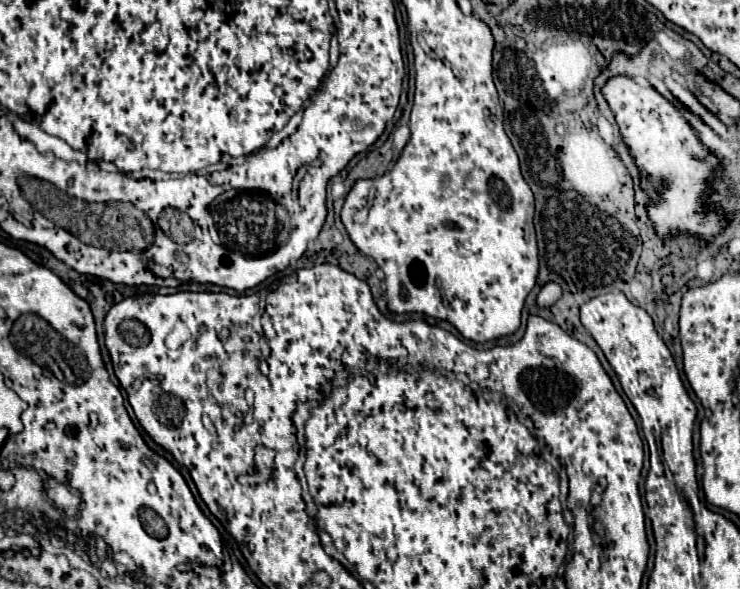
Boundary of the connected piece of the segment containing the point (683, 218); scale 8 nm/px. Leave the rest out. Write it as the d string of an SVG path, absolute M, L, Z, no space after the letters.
M617 76L605 84L603 94L615 114L625 144L631 148L637 160L643 176L643 188L653 192L655 184L663 186L657 194L657 204L649 206L649 216L657 234L661 238L669 238L669 232L673 230L687 230L711 240L721 230L723 220L719 220L715 214L703 214L701 198L707 196L709 176L719 160L707 152L683 114L655 88Z

